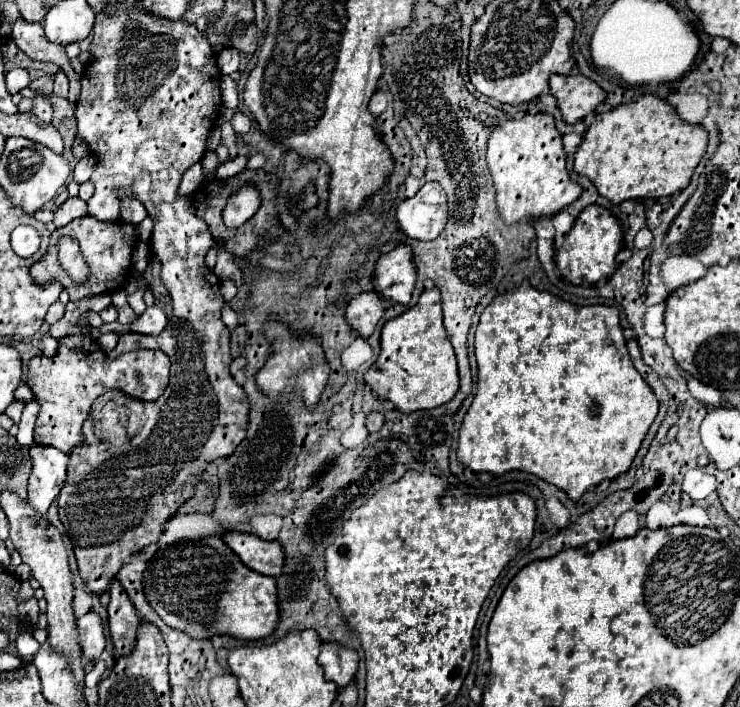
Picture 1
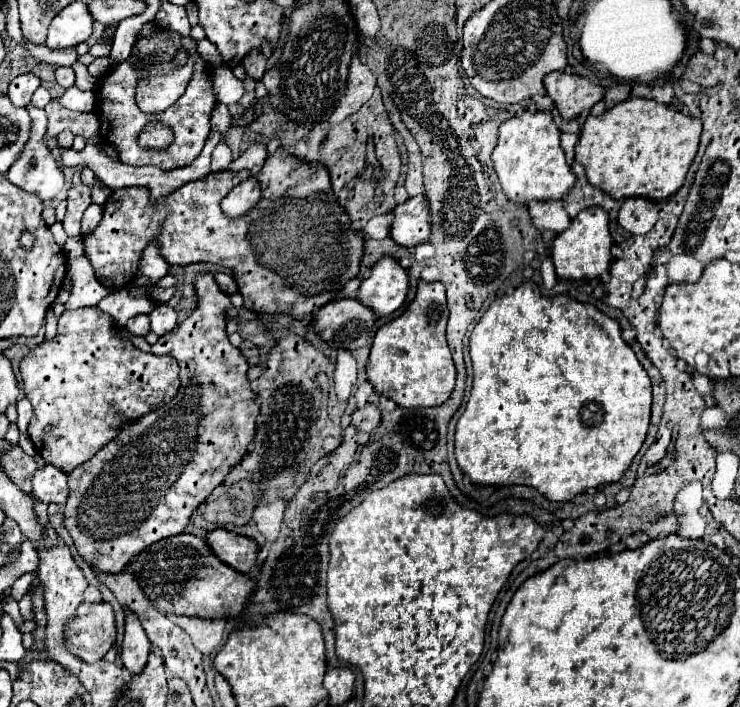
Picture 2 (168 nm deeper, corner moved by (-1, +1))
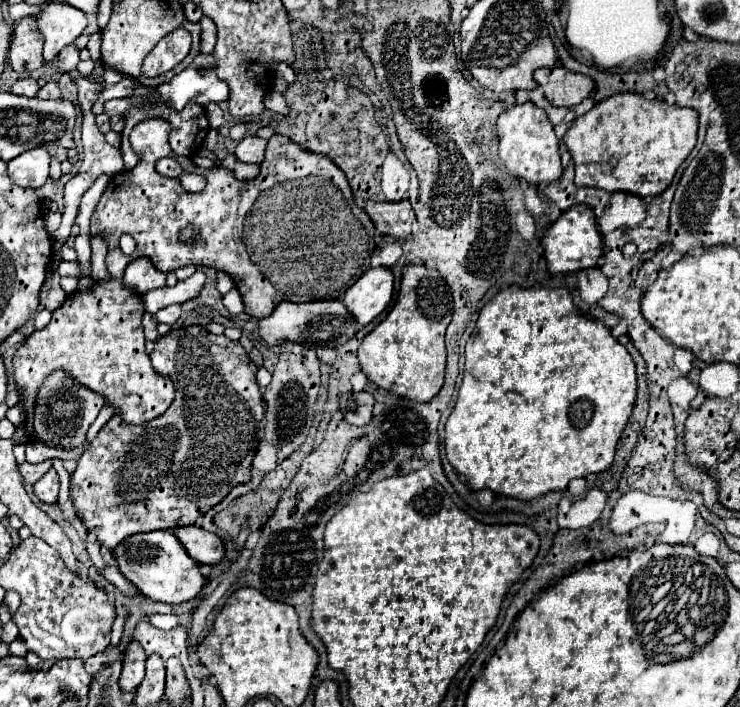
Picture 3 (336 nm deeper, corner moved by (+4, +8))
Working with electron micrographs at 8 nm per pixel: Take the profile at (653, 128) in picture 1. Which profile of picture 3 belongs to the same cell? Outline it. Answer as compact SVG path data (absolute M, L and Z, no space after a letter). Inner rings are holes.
M615 93L591 111L577 117L563 137L575 163L575 183L609 193L629 191L639 197L663 193L679 165L697 141L697 111L667 105L661 99L645 99L639 93Z

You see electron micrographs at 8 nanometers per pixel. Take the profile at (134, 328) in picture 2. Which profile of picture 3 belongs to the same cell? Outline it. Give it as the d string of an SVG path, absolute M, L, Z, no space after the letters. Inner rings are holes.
M143 313L143 329L145 329L145 337L155 341L157 339L157 321L153 319L151 313Z

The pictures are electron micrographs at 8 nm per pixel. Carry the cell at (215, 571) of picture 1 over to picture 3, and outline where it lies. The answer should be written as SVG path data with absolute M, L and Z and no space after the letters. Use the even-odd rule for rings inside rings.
M149 531L145 535L131 535L129 539L125 539L125 543L117 545L113 555L119 563L119 571L145 597L167 605L183 605L187 601L193 601L207 581L207 577L201 573L201 565L191 559L183 543L169 531L153 531L153 533Z

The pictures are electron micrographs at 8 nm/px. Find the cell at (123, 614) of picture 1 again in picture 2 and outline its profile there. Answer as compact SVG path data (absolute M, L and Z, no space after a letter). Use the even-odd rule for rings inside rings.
M126 610L126 634L122 642L122 664L130 672L130 676L140 674L148 662L150 654L150 640L146 638L144 628L140 626L138 618Z

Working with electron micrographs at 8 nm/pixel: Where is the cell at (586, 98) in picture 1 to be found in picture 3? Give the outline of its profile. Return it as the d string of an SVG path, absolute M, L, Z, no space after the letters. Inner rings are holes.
M565 67L537 69L533 77L543 87L549 103L555 107L573 107L581 103L585 97L589 97L595 89L591 77L573 73Z

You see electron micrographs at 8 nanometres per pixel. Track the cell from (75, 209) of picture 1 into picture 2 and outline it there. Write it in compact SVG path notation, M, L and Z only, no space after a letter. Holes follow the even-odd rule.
M78 184L78 186L72 186L68 190L68 210L66 210L66 218L64 218L64 230L68 236L78 236L80 234L80 220L82 220L82 214L84 210L92 204L92 198L90 198L90 186L86 184Z

